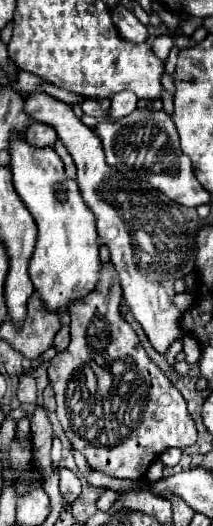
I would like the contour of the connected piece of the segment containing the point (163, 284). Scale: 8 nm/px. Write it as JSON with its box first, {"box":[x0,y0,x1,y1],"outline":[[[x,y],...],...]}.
{"box":[23,90,195,354],"outline":[[[35,90],[35,92],[27,94],[27,98],[23,102],[23,110],[27,110],[27,114],[31,114],[31,120],[45,122],[45,124],[53,126],[57,130],[57,136],[61,138],[61,142],[65,144],[65,148],[73,156],[75,166],[77,166],[77,184],[79,184],[81,196],[83,196],[85,204],[89,206],[89,210],[95,214],[97,234],[99,234],[101,242],[109,246],[111,262],[113,262],[113,266],[119,274],[119,280],[121,280],[123,298],[125,298],[127,306],[131,308],[135,320],[145,330],[153,348],[157,352],[165,354],[169,344],[173,340],[177,340],[183,332],[181,324],[179,324],[181,312],[173,304],[173,296],[175,296],[173,282],[177,278],[183,278],[185,274],[195,272],[195,234],[189,230],[187,220],[185,220],[179,204],[171,202],[169,198],[165,198],[165,194],[161,194],[153,188],[151,190],[135,188],[127,178],[119,176],[119,170],[115,170],[113,166],[107,166],[99,136],[75,116],[75,112],[69,104],[65,104],[65,102],[45,94],[45,92]]]}

